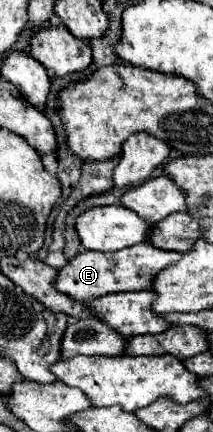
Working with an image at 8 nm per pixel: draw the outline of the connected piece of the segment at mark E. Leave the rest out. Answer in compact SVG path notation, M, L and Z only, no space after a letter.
M150 242L134 244L122 248L118 252L80 252L74 260L70 260L56 278L56 288L78 302L92 302L92 298L102 298L104 294L126 292L126 290L144 290L152 286L152 278L164 268L180 258L180 252L160 250L150 246Z

